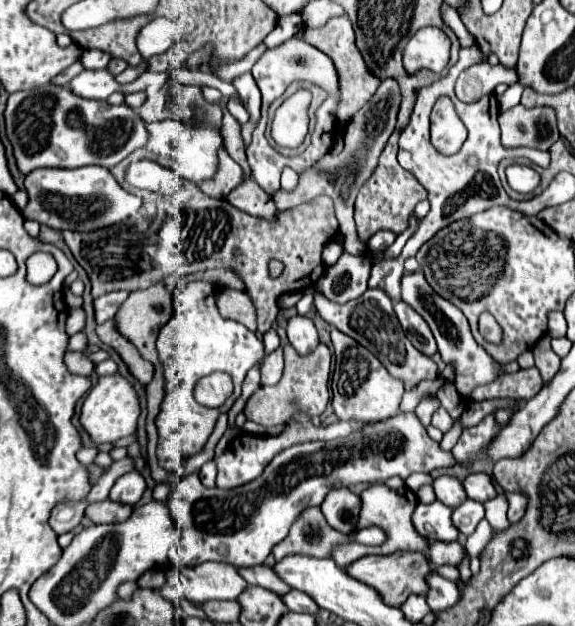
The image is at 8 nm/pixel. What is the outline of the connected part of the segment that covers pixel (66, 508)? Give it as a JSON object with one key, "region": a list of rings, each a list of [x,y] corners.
{"region":[[[86,501],[62,503],[62,505],[58,505],[58,507],[52,511],[50,525],[54,527],[54,531],[56,531],[58,535],[68,533],[68,531],[72,531],[72,529],[76,529],[76,527],[80,525],[86,507],[88,507]]]}

